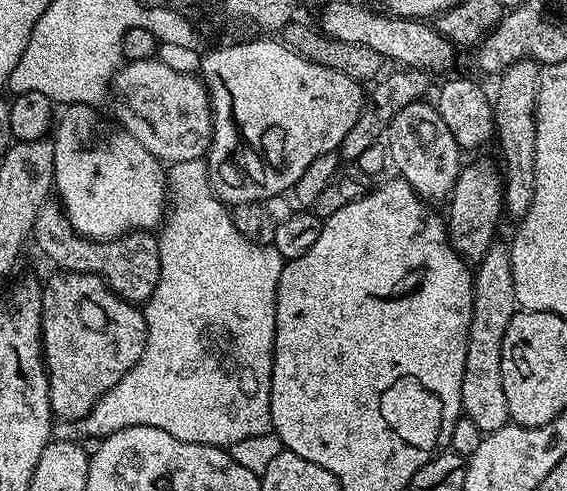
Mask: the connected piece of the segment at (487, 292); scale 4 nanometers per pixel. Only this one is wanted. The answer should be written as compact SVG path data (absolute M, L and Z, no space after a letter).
M494 242L486 250L486 254L475 265L472 281L472 317L470 318L470 338L466 346L466 370L462 374L462 398L460 407L463 415L478 426L485 434L494 430L502 430L510 421L506 406L506 390L502 390L502 338L506 338L506 326L516 316L518 305L514 298L514 276L510 270L509 245Z

